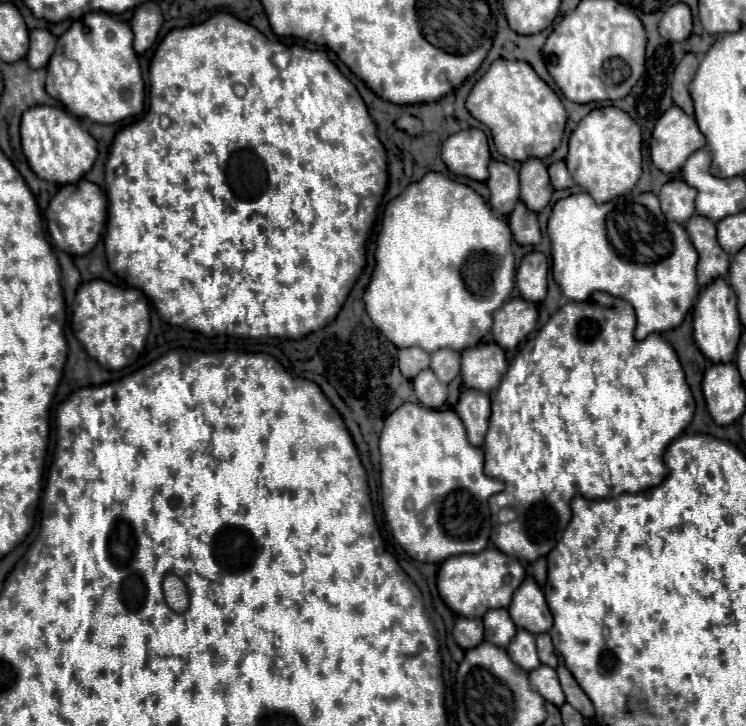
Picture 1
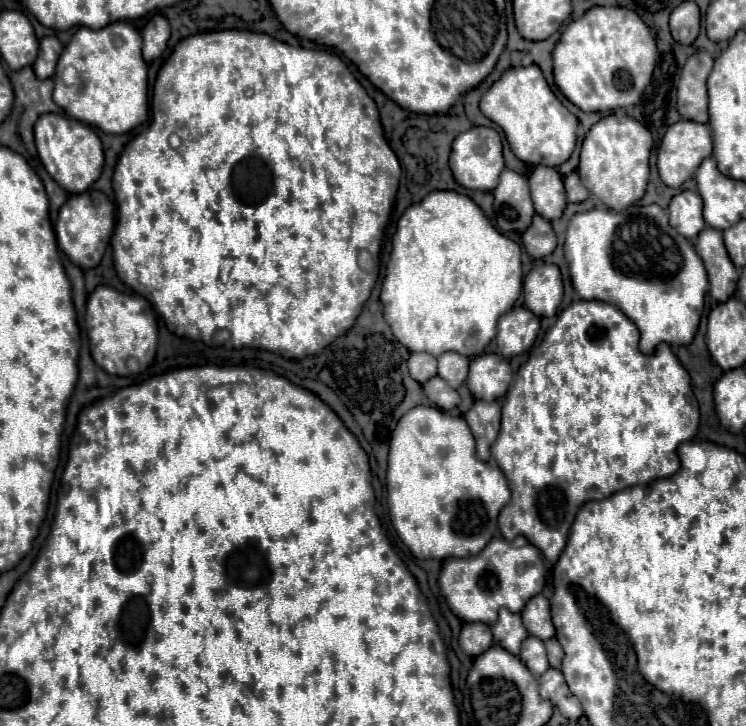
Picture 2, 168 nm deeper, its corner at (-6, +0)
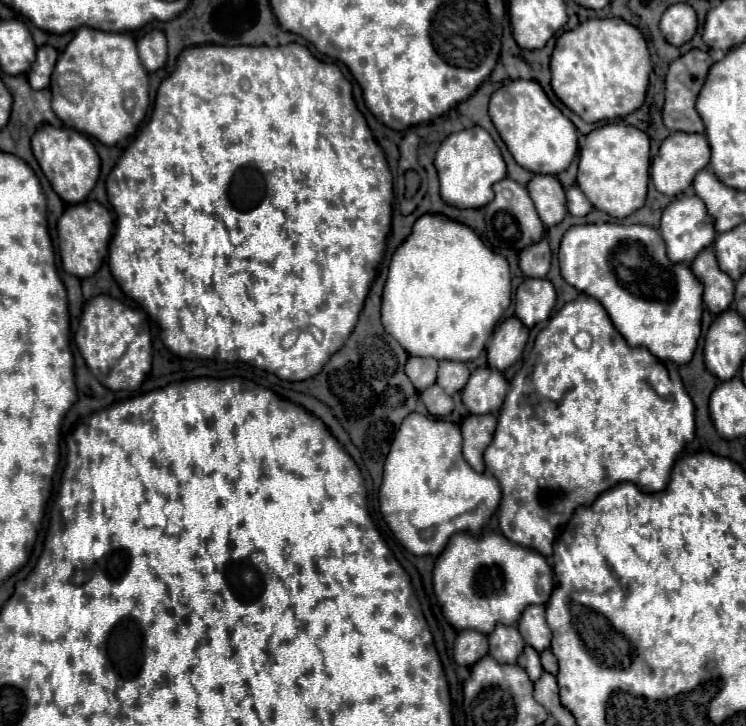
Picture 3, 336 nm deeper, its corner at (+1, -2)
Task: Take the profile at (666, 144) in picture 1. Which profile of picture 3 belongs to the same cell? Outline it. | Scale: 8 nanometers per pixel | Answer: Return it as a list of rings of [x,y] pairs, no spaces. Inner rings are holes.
[[[684,132],[670,134],[662,142],[658,158],[654,158],[652,170],[650,170],[656,190],[666,196],[678,196],[678,194],[686,192],[692,186],[696,172],[700,172],[702,168],[708,166],[708,158],[710,158],[710,146],[708,146],[708,140],[704,134],[684,134]]]

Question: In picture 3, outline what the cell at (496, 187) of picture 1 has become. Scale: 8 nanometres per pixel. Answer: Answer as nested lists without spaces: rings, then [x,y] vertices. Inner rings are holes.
[[[504,178],[502,182],[498,182],[494,186],[494,194],[496,198],[484,208],[484,218],[486,218],[486,240],[488,244],[496,250],[514,250],[516,254],[522,252],[524,248],[532,246],[532,242],[540,242],[540,238],[544,236],[546,228],[538,218],[538,212],[534,208],[534,202],[528,196],[526,186]]]

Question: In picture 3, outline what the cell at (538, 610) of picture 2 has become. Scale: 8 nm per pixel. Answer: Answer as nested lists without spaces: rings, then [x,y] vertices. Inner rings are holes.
[[[528,606],[518,620],[518,630],[526,644],[530,644],[536,652],[550,648],[552,632],[546,624],[546,610],[544,606]]]

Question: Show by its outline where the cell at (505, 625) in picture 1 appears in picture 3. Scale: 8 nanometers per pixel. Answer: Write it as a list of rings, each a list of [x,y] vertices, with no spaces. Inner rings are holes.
[[[496,626],[496,630],[488,636],[490,640],[490,654],[498,662],[516,664],[520,650],[524,650],[524,640],[516,626]]]

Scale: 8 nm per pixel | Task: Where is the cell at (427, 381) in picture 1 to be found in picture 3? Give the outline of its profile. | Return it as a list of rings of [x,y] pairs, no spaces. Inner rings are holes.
[[[432,384],[424,392],[420,392],[420,398],[432,416],[446,416],[454,410],[452,398],[444,394],[444,390],[438,384]]]

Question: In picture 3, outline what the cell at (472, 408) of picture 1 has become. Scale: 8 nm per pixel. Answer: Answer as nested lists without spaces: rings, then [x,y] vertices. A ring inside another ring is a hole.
[[[484,414],[484,416],[468,416],[462,424],[462,436],[464,436],[464,448],[462,454],[466,458],[466,462],[476,470],[476,472],[484,472],[484,460],[482,454],[488,446],[488,442],[492,442],[492,430],[496,428],[496,414]]]

